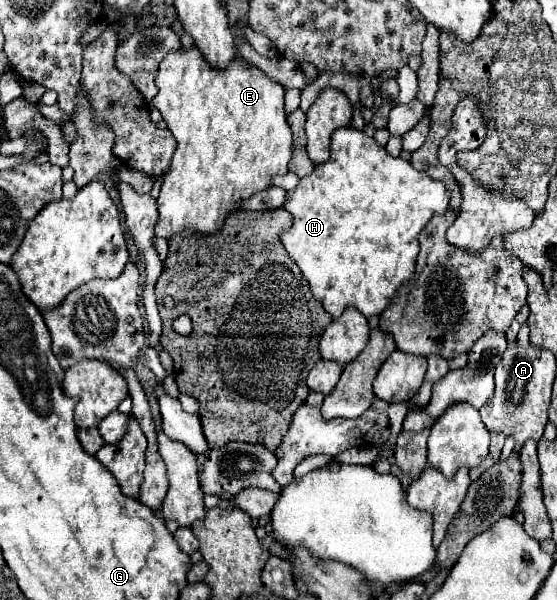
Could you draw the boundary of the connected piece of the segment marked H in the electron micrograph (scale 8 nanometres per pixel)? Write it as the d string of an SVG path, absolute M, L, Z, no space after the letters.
M341 127L337 129L333 135L331 135L331 157L329 161L325 163L319 163L315 165L313 173L307 175L307 177L301 177L299 179L299 185L287 193L287 201L285 201L285 209L291 213L293 217L293 225L291 229L287 229L283 235L281 235L281 243L285 245L289 257L299 265L303 277L307 279L307 283L311 285L311 293L323 303L323 307L337 319L343 309L347 307L355 307L357 311L361 311L365 317L371 317L371 315L379 315L391 301L393 293L397 291L397 287L407 281L415 269L415 259L417 259L417 253L419 253L419 241L417 241L417 235L421 233L423 225L433 217L433 215L439 215L439 213L445 213L449 209L449 199L451 199L451 193L449 189L443 185L443 181L437 181L433 177L429 177L427 173L423 171L417 171L409 165L409 161L401 159L401 157L391 157L385 147L381 147L373 137L367 137L363 131L357 131L353 127Z

